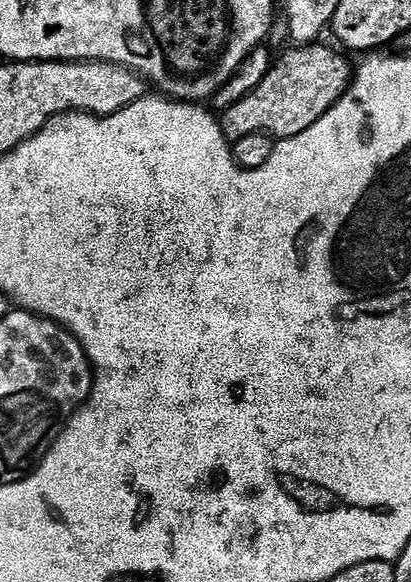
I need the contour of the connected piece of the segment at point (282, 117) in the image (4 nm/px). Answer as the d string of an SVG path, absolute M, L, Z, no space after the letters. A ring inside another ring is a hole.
M313 42L284 55L258 88L229 110L223 123L225 132L236 140L254 133L281 140L304 133L322 119L343 98L354 79L353 65L348 65L345 53L322 45Z

